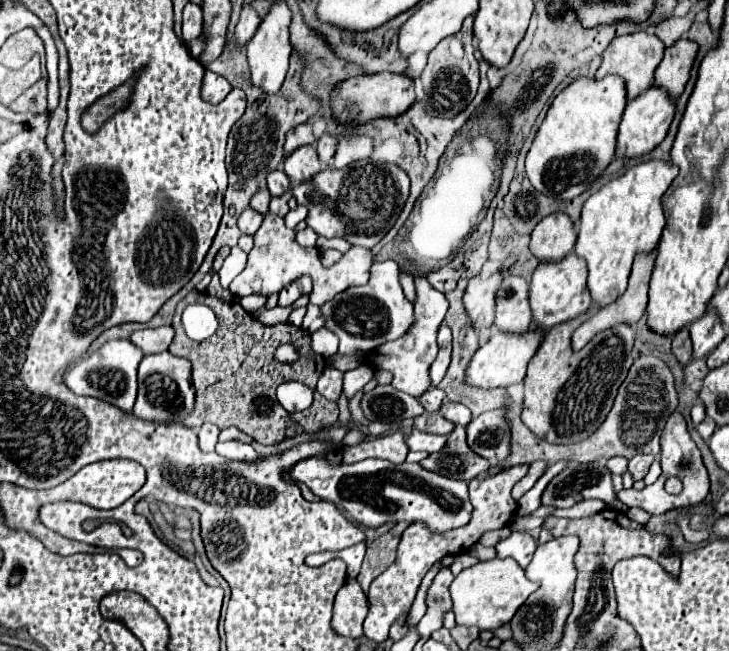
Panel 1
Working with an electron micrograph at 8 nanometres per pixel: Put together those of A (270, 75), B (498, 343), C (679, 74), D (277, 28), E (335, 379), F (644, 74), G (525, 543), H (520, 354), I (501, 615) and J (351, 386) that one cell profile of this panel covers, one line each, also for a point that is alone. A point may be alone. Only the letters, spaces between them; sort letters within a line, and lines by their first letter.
A D
B H
C
E
F
G
I
J

